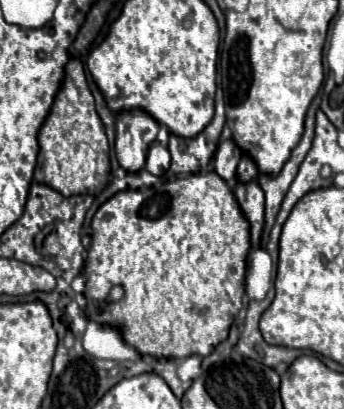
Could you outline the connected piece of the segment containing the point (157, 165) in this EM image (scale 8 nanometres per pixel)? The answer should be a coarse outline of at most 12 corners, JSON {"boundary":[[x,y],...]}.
{"boundary":[[154,141],[144,169],[162,175],[170,167],[168,147]]}

